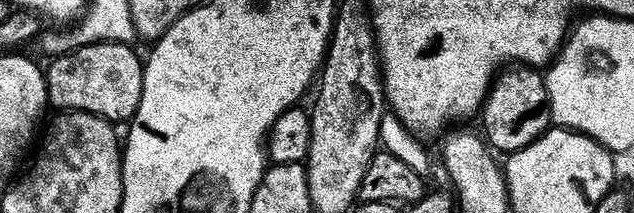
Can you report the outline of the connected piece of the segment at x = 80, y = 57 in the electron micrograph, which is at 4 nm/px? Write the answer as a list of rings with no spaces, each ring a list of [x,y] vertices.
[[[88,43],[82,47],[50,58],[44,68],[49,94],[48,106],[62,111],[82,111],[109,120],[114,125],[124,124],[139,109],[143,93],[142,56],[133,52],[127,43]]]

